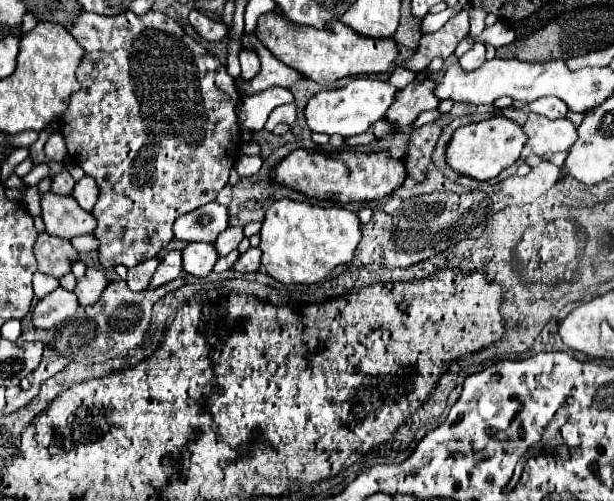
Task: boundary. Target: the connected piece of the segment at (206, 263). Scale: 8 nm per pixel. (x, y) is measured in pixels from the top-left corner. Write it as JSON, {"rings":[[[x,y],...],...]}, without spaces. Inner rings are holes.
{"rings":[[[205,242],[187,244],[181,250],[181,256],[183,256],[183,272],[197,278],[207,276],[217,262],[215,248],[211,248],[211,244],[205,244]]]}

